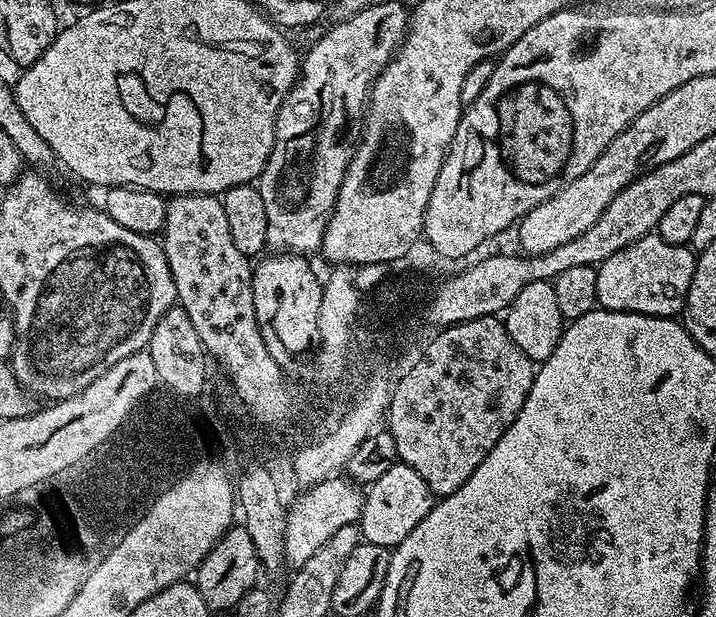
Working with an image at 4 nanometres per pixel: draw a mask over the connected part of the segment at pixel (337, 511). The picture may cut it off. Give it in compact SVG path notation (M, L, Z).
M344 474L331 476L329 480L323 480L317 484L305 487L303 491L304 493L293 504L291 502L287 505L285 558L293 569L302 567L337 530L342 530L342 526L357 523L364 505L364 492L361 485Z

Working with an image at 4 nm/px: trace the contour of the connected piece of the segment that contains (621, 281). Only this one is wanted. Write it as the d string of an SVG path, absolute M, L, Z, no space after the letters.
M659 234L646 235L638 242L618 250L618 254L610 254L610 258L596 268L596 303L608 312L679 317L694 278L696 258L697 253L691 247L666 242Z

